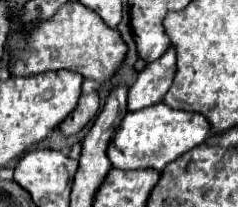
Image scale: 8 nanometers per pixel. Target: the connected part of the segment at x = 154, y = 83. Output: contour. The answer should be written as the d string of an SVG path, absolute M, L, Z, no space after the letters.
M170 47L158 61L148 63L128 91L128 111L138 111L160 103L176 75L176 53Z

